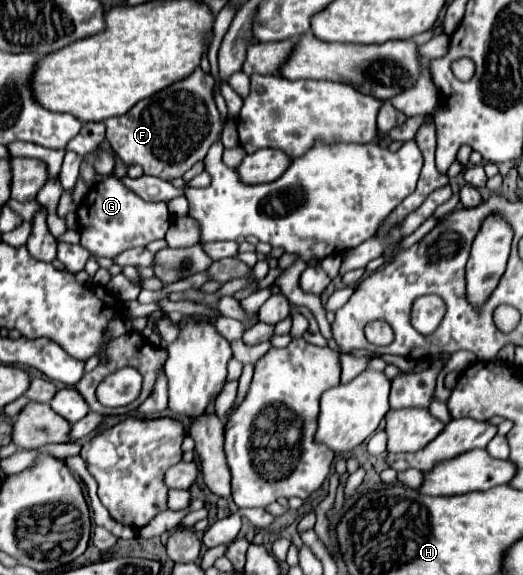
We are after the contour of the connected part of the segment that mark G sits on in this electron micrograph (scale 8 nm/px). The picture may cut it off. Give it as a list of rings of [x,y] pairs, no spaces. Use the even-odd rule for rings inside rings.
[[[110,177],[102,183],[96,183],[78,211],[80,223],[80,245],[92,253],[92,257],[110,257],[114,259],[126,249],[146,247],[154,239],[164,239],[170,227],[170,213],[166,203],[148,203],[126,189],[116,177]]]

